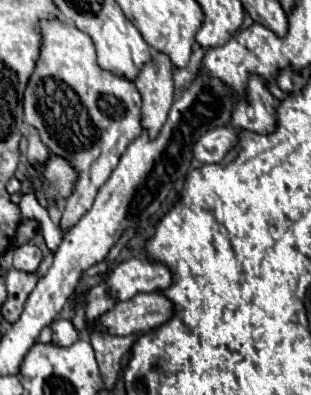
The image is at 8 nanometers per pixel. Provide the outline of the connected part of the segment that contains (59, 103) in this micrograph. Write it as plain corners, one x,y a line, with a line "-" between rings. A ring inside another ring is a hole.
41,20
43,52
23,98
25,122
39,130
43,144
67,156
79,168
79,184
65,204
59,228
69,232
91,208
97,190
109,178
127,146
141,136
143,112
135,84
97,64
91,36
63,20

